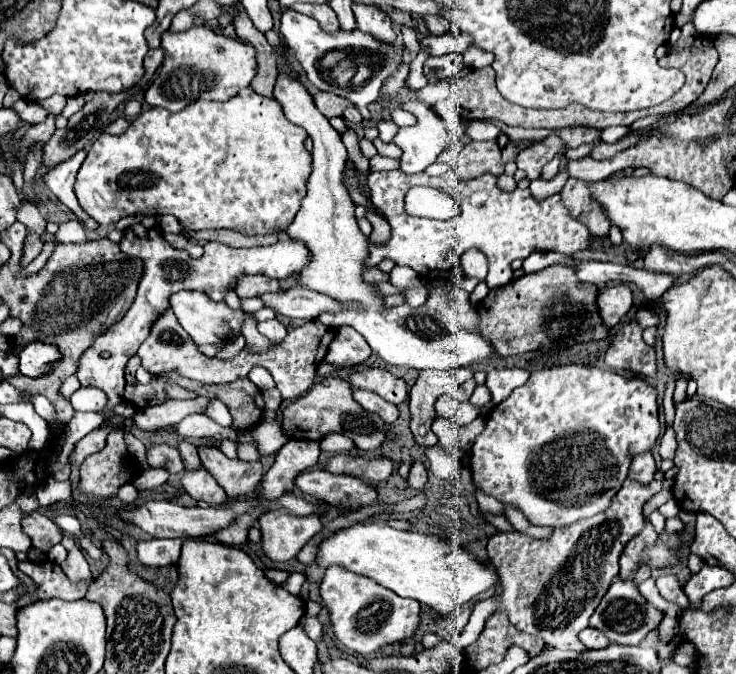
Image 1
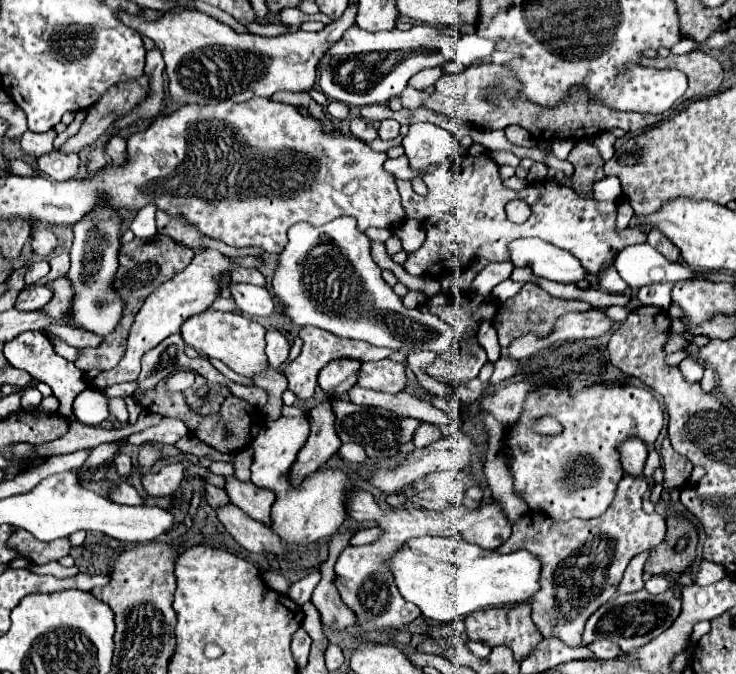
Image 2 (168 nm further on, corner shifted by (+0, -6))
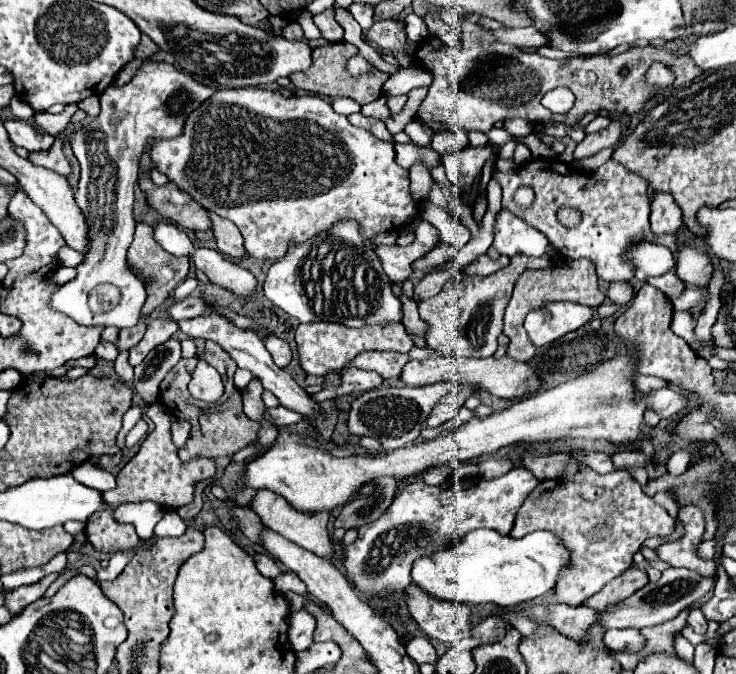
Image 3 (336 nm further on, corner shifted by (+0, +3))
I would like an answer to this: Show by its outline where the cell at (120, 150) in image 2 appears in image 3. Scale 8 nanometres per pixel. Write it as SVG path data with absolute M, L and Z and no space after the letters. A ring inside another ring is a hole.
M140 172L138 175L138 185L146 197L146 203L162 217L168 219L170 223L178 225L184 231L208 231L212 229L212 221L208 217L208 211L204 207L196 205L196 201L190 195L184 195L178 187L172 187L172 183L164 187L156 187L150 181L149 172Z

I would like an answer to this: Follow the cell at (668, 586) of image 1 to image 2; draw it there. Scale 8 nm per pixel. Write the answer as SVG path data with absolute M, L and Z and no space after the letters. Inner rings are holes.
M652 576L648 582L646 582L646 590L650 594L658 594L658 592L664 592L668 588L668 580L664 576Z

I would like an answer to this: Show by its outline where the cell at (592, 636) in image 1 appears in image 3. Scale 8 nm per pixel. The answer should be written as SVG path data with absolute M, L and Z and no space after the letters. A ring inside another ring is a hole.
M632 629L606 631L602 641L610 651L638 651L640 643L644 643L644 639L640 639L640 631Z

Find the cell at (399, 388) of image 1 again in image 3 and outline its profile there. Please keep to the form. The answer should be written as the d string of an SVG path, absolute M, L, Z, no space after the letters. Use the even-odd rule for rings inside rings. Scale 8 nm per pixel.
M368 351L368 353L360 353L352 365L358 369L366 369L366 371L376 371L382 379L394 379L402 373L404 365L408 363L408 355L406 353L384 353L384 351Z

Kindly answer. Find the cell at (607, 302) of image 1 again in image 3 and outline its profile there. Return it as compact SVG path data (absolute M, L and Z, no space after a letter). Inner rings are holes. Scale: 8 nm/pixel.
M560 301L528 313L524 325L530 341L536 347L542 347L588 323L592 319L592 313L594 311L586 305Z

